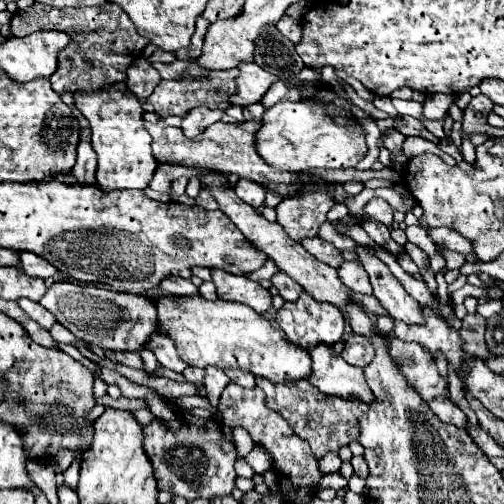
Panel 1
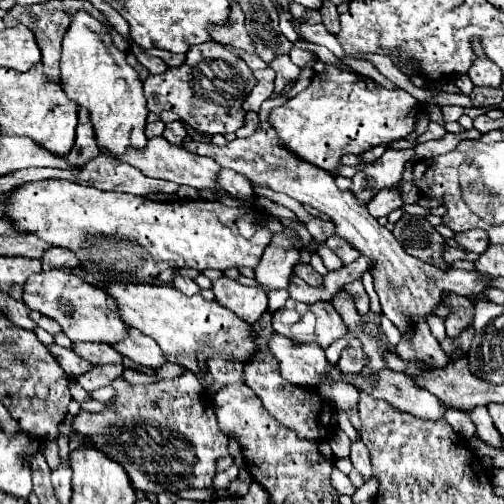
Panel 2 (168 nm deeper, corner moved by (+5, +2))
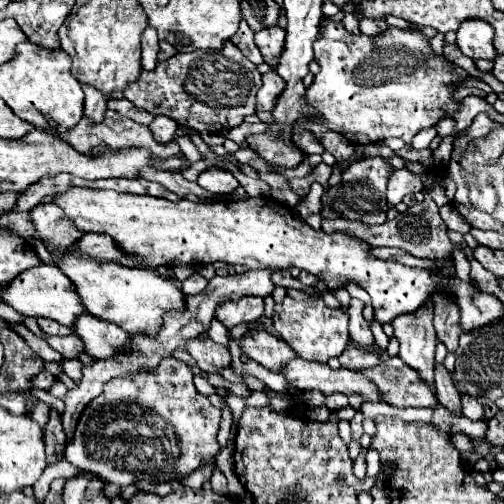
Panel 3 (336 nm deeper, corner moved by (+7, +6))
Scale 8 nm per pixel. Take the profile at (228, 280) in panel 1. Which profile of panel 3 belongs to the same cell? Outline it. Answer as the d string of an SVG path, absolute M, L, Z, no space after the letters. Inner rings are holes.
M246 295L240 299L230 299L218 305L216 317L230 329L240 323L250 323L254 319L260 319L264 313L264 299Z

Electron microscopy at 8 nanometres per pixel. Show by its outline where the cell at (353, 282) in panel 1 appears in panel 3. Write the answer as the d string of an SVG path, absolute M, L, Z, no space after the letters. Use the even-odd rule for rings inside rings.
M350 299L350 309L348 309L348 315L350 315L350 339L354 343L366 347L366 345L374 343L374 337L372 337L372 331L368 327L368 323L362 317L362 309L364 309L364 303L360 299Z

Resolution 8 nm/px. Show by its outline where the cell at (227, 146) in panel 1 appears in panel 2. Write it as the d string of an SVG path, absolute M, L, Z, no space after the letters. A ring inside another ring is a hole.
M280 93L278 97L266 99L266 101L262 103L260 113L258 113L258 115L260 115L260 129L262 129L262 131L260 131L260 133L254 133L252 137L234 139L234 141L228 143L226 147L216 147L216 145L210 145L210 143L196 143L196 141L184 143L184 147L186 147L188 151L196 153L196 155L206 155L206 157L214 159L220 167L228 167L228 169L234 169L234 171L242 173L246 179L250 179L252 185L270 187L270 189L274 189L274 191L286 193L286 195L294 197L296 201L300 201L302 205L312 207L312 209L318 209L320 213L328 215L328 219L336 225L336 233L338 233L340 237L344 237L348 243L352 243L362 255L366 255L366 257L372 259L374 265L372 265L372 271L370 271L370 273L372 273L372 277L376 279L376 281L374 281L374 289L376 289L376 293L378 293L378 297L380 297L382 311L384 311L384 315L396 325L396 329L398 329L406 339L412 337L416 319L426 319L426 317L434 311L434 307L440 303L440 293L442 293L442 291L454 291L454 293L458 293L458 295L468 297L468 295L482 295L482 293L490 287L492 277L486 277L486 275L482 275L482 273L478 273L478 271L462 271L462 269L456 271L456 269L450 269L450 271L442 273L442 269L438 269L438 267L430 265L430 263L424 263L424 261L420 261L420 259L408 255L408 253L402 249L402 245L394 239L394 235L392 235L386 227L382 227L374 217L370 217L368 209L366 209L364 205L360 205L352 193L340 191L340 189L336 187L334 177L332 177L330 173L326 173L324 169L318 168L316 165L308 163L308 161L298 161L298 157L290 155L288 149L282 149L282 143L278 141L278 135L274 133L274 127L270 125L268 115L270 115L270 111L272 111L274 107L282 107L286 101L288 101L288 97L284 97L284 95Z

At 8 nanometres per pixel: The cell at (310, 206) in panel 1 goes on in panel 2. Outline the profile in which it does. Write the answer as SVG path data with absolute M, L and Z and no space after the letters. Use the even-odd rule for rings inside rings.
M284 229L284 233L274 235L274 241L264 251L260 265L254 269L254 279L258 287L262 287L264 293L276 291L276 289L288 289L290 275L294 271L294 265L300 259L300 253L294 247L294 239L298 235L290 229Z

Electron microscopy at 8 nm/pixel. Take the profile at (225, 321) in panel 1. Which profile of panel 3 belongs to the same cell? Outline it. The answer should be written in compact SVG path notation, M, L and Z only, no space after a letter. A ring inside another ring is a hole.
M64 255L62 259L52 257L52 261L72 279L88 313L112 321L128 333L144 333L148 337L156 337L162 329L164 313L186 311L186 299L182 291L178 291L170 279L152 273L152 269L144 267L130 269L114 261L102 263L96 259L80 259L72 255Z

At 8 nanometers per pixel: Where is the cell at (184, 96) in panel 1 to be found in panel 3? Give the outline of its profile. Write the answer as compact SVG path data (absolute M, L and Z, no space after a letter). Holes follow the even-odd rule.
M224 41L222 49L206 49L206 51L194 51L194 53L178 53L168 61L162 61L156 65L154 71L142 71L140 81L128 89L126 99L130 99L136 107L146 109L152 115L166 115L180 125L188 125L196 131L222 131L232 129L244 121L246 115L254 115L254 101L256 91L260 89L260 73L252 61L248 61L236 45L230 41Z

